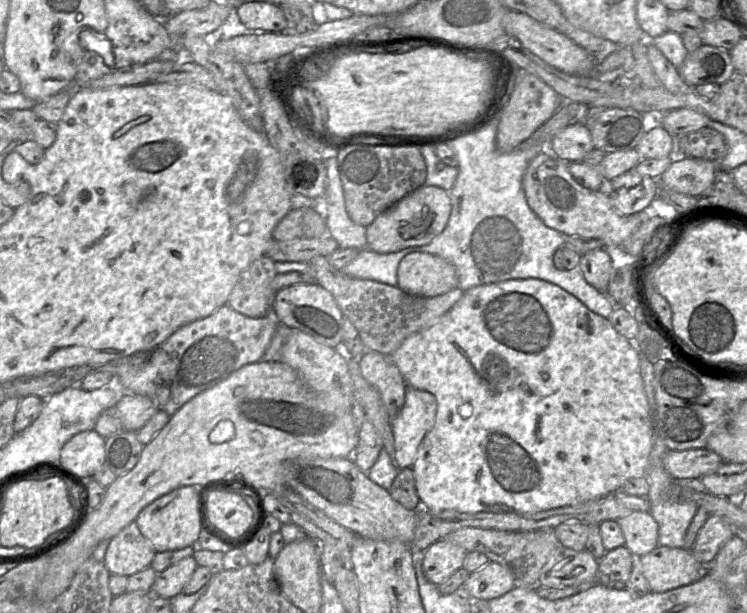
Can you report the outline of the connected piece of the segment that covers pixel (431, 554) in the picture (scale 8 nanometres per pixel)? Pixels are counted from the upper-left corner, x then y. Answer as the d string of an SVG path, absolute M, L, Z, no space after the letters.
M449 538L434 542L421 555L422 569L427 580L442 584L453 573L463 567L467 551Z

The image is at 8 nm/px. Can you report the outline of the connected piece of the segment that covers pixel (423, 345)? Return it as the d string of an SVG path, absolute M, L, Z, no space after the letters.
M528 278L472 287L445 315L406 338L389 358L398 367L407 386L428 391L437 400L434 425L422 440L412 465L417 494L424 510L432 513L445 510L535 513L584 503L621 489L631 478L646 477L652 448L652 423L640 373L639 350L634 341L620 335L608 319L590 311L576 297L555 284Z

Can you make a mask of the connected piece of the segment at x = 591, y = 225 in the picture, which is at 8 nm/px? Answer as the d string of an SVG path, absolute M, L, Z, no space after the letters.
M551 148L550 153L540 152L531 160L522 181L529 207L546 226L563 235L600 239L604 242L605 248L621 247L643 222L650 219L648 218L648 214L643 210L627 216L618 213L607 194L600 191L588 190L574 180L568 171L569 163L572 162L558 159Z

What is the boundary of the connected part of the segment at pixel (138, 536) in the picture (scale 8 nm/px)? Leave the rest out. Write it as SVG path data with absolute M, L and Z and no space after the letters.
M133 521L110 539L103 562L111 575L130 577L151 566L155 554Z

